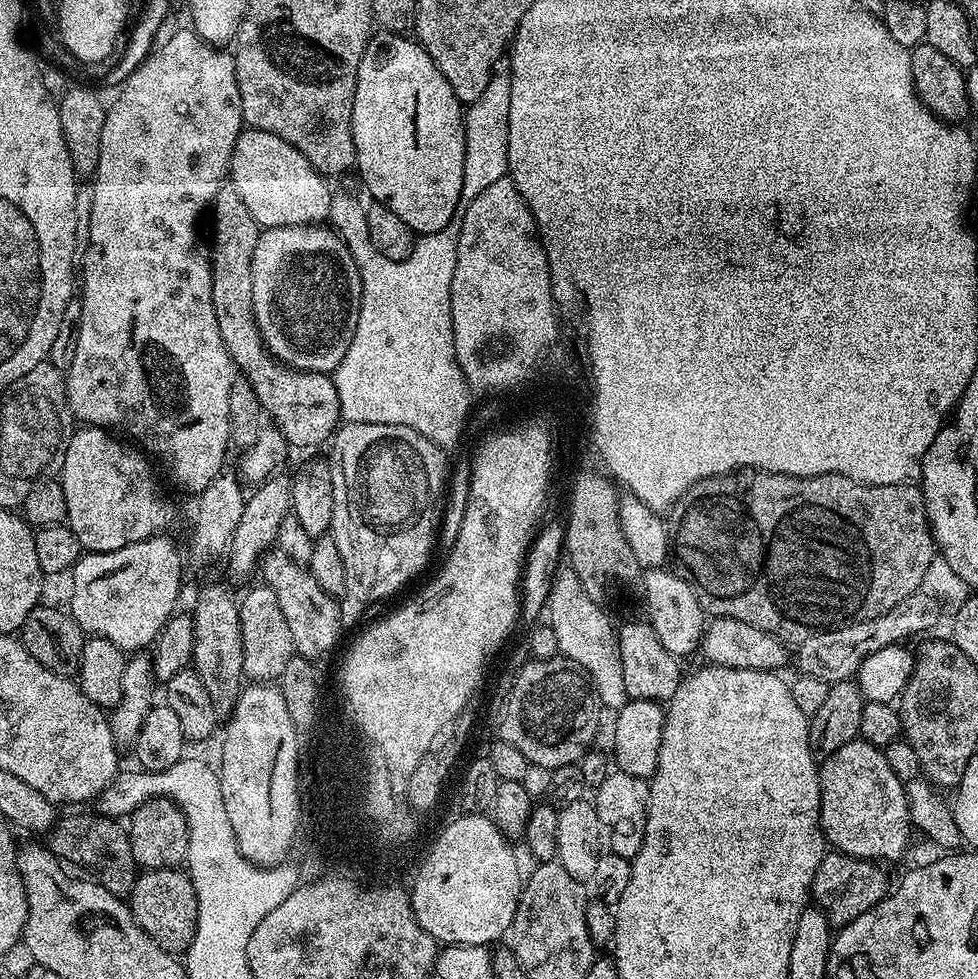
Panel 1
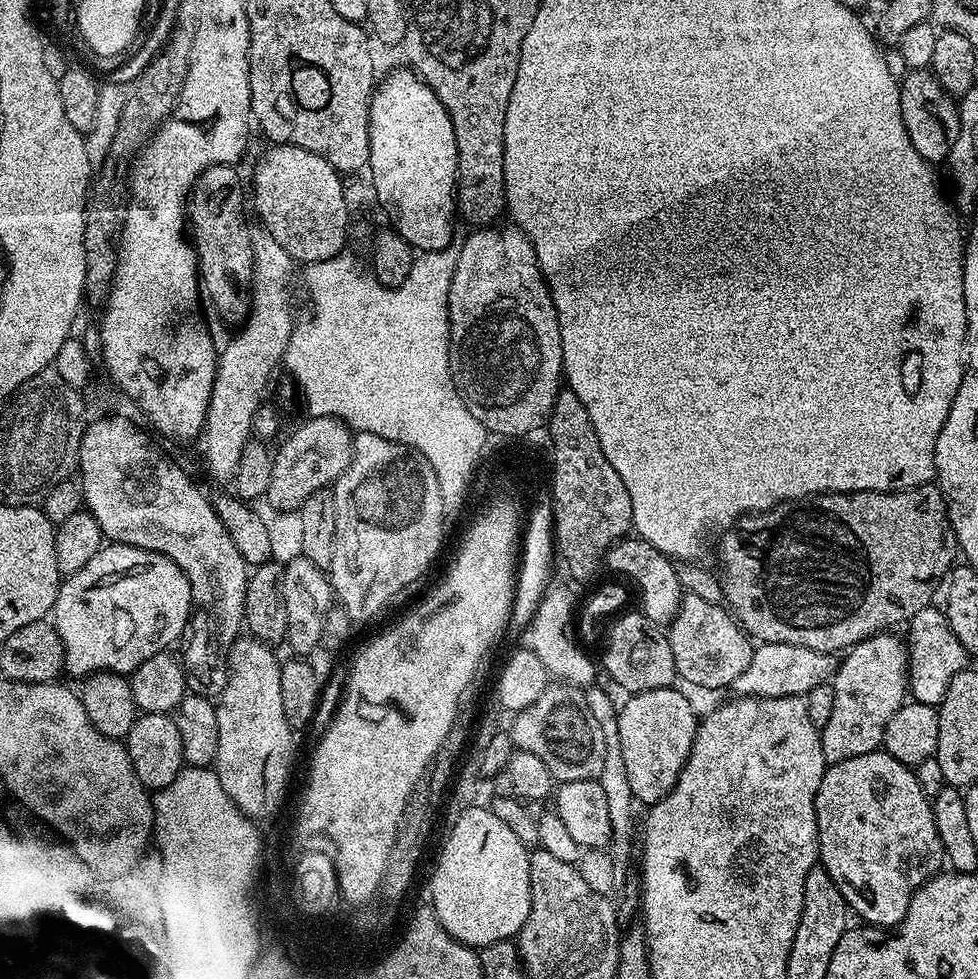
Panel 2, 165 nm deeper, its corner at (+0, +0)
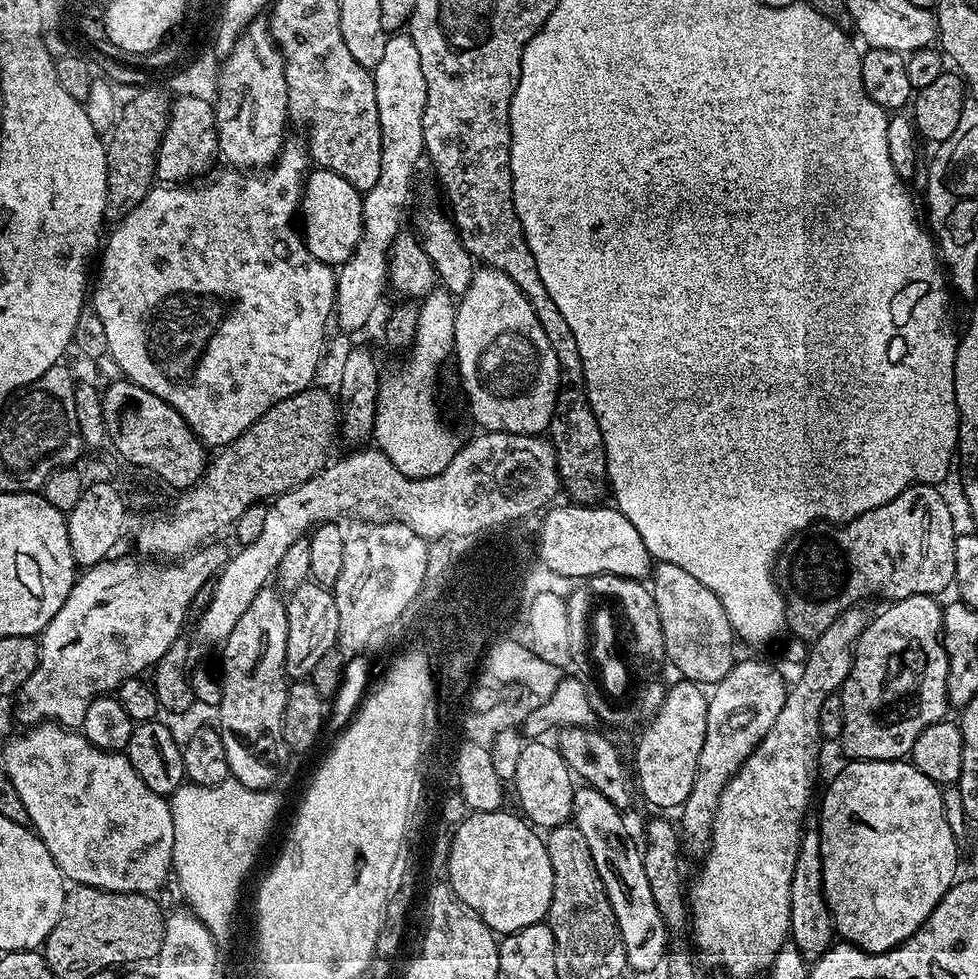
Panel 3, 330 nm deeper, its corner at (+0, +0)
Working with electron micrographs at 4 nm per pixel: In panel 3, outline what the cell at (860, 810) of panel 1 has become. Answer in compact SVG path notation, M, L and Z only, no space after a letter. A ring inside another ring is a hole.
M907 759L903 760L854 760L845 763L845 768L833 778L824 792L824 801L820 804L820 820L818 827L821 834L822 878L824 879L824 893L828 909L832 915L832 927L835 935L841 941L855 944L863 952L882 954L906 942L930 918L934 906L942 902L952 885L957 883L956 863L960 856L956 853L958 843L954 834L950 832L949 823L946 822L943 809L943 794L941 785L934 783L922 770L918 770Z

